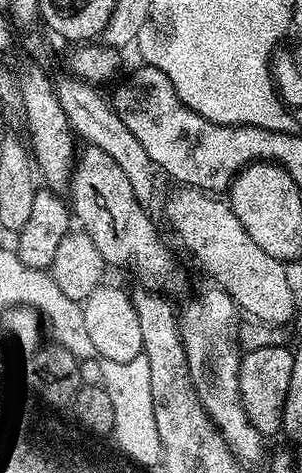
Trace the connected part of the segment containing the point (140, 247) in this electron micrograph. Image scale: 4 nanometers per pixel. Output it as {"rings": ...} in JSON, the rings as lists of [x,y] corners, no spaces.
{"rings":[[[85,145],[82,150],[82,153],[80,150],[76,154],[67,186],[71,213],[76,224],[77,221],[81,224],[78,225],[80,232],[95,243],[106,266],[118,265],[121,269],[130,269],[141,280],[140,284],[150,291],[162,295],[183,292],[185,273],[177,266],[172,251],[165,246],[156,223],[149,218],[145,210],[148,208],[138,201],[123,167],[119,167],[119,163],[115,163],[115,159],[99,147]]]}

